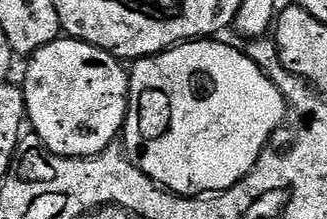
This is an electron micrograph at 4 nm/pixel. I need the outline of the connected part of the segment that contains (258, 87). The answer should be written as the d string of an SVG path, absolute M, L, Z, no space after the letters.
M216 38L194 39L188 43L178 43L177 46L162 51L159 55L148 55L145 59L136 60L129 71L129 112L125 115L123 128L123 150L136 167L144 175L153 178L159 187L166 188L174 195L186 197L209 197L214 193L229 191L240 179L252 171L253 166L261 159L261 155L270 146L269 138L281 127L281 122L287 118L287 108L279 89L266 75L263 68L255 63L240 47L232 47L229 43L217 43Z

